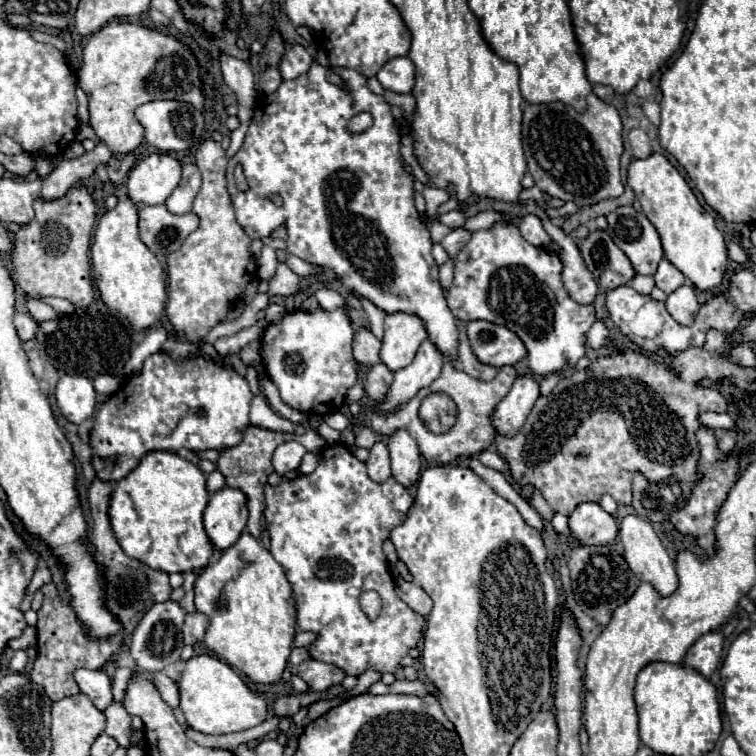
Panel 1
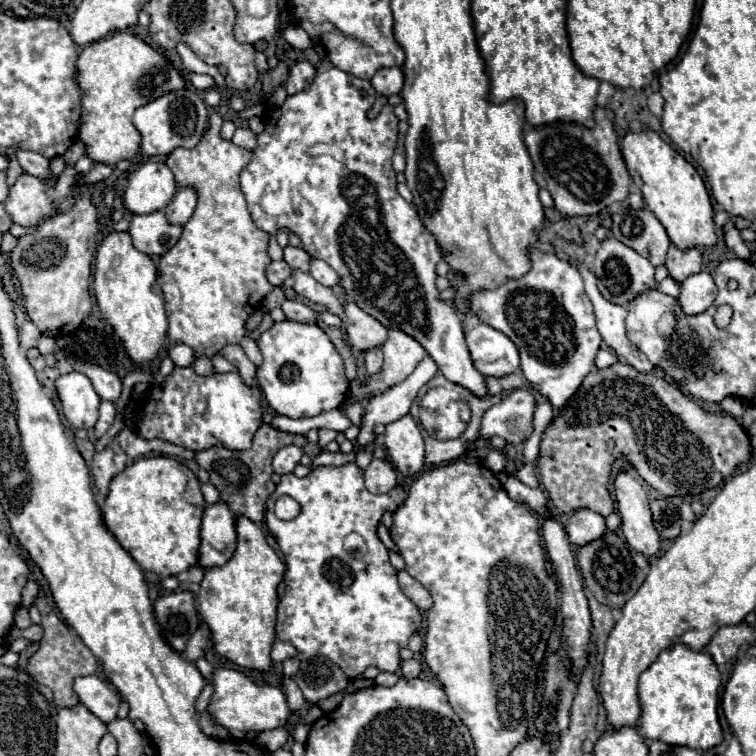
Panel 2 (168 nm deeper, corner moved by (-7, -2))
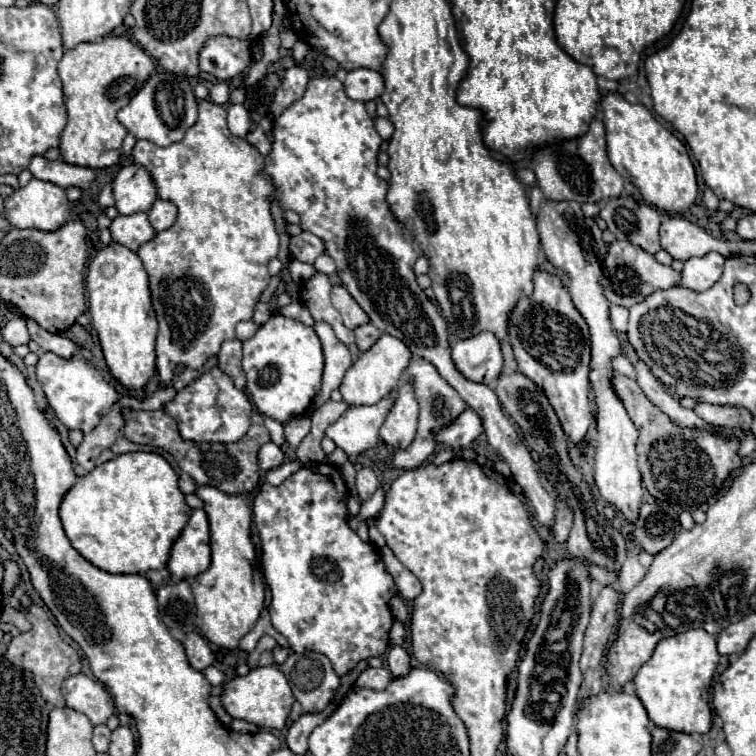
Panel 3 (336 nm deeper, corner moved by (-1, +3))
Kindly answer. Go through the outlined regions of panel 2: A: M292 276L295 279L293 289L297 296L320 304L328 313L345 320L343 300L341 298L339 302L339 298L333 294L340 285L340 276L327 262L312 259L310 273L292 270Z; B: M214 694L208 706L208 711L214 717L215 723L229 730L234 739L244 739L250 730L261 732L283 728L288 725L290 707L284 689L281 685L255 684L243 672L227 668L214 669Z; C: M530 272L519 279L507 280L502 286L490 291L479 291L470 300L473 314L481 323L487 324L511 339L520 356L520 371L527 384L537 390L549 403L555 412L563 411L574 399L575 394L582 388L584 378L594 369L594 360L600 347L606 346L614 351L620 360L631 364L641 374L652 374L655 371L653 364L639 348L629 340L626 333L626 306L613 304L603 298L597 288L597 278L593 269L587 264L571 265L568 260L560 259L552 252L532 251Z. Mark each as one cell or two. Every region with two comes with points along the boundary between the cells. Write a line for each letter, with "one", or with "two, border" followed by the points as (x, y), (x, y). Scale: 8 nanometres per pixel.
A: two, border (310, 272), (321, 283), (334, 288)
B: one
C: two, border (577, 266), (576, 268), (582, 277), (584, 290), (593, 307), (595, 325), (603, 345)

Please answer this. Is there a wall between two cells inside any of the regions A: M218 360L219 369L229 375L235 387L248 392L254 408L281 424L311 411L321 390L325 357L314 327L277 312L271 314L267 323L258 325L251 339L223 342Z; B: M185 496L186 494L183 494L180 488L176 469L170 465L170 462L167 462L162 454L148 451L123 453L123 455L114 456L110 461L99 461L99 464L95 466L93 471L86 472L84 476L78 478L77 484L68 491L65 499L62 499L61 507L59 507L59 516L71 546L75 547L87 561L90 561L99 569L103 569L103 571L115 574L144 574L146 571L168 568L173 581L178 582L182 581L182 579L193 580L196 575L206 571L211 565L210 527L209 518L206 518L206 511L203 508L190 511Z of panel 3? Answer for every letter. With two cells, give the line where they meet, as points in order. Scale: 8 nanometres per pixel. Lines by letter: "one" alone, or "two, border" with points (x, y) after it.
A: two, border (242, 342), (241, 366), (246, 379), (246, 389)
B: two, border (191, 511), (182, 531), (170, 548), (167, 567)

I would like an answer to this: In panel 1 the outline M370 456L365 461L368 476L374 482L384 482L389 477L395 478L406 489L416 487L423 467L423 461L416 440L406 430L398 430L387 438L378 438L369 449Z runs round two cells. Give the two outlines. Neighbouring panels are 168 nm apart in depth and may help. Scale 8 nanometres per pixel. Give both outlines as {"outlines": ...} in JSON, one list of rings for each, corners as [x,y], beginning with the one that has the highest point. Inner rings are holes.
{"outlines":[[[[406,430],[385,438],[391,458],[391,477],[406,489],[416,487],[423,461],[416,440]]],[[[379,437],[369,451],[370,456],[365,461],[368,476],[374,482],[384,482],[391,477],[391,458],[387,441]]]]}

